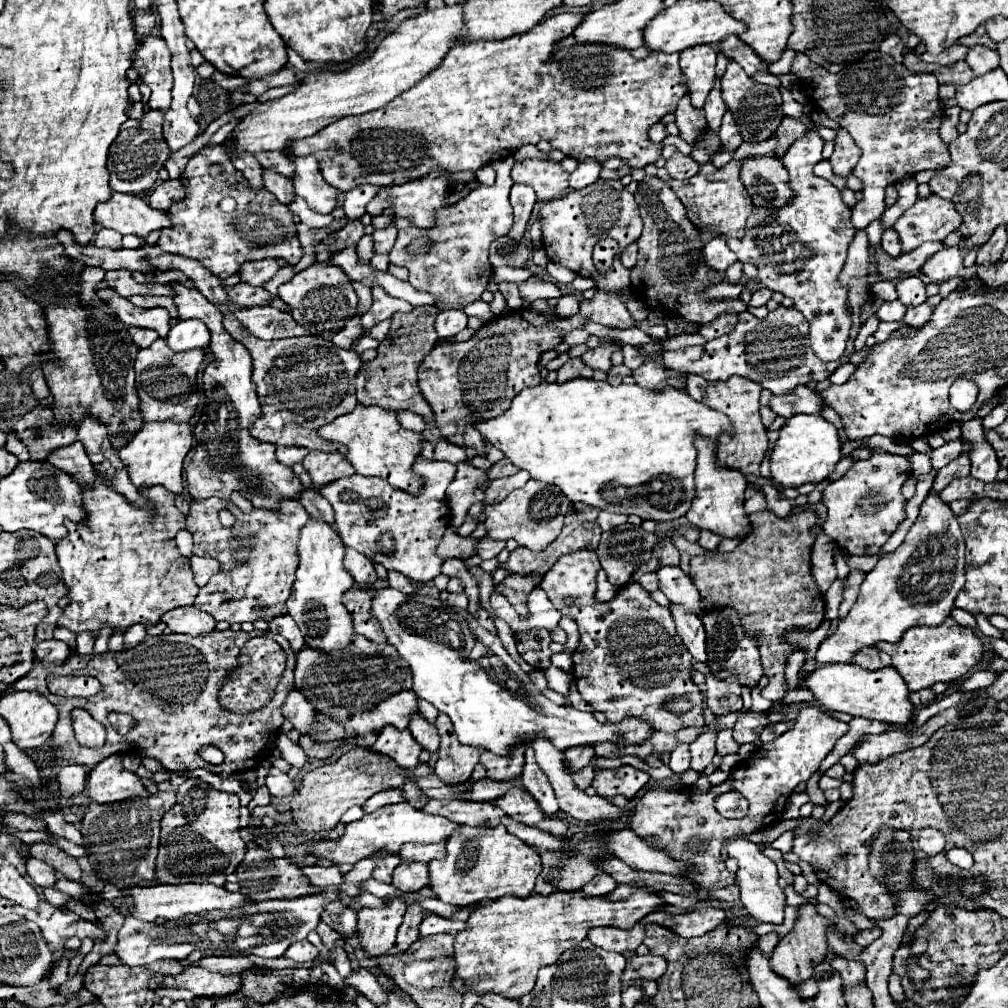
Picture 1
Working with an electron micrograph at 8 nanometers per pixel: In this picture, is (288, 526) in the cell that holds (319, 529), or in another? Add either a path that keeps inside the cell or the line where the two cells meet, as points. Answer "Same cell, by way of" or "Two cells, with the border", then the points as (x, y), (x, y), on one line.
Two cells, with the border (286, 606), (286, 601), (291, 595), (292, 585), (296, 578), (296, 567), (299, 565), (298, 549), (296, 549), (299, 532), (310, 517)

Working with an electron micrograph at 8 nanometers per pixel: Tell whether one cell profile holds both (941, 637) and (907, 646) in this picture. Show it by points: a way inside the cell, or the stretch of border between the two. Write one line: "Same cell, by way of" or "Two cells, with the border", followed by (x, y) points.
Same cell, by way of (926, 650)

